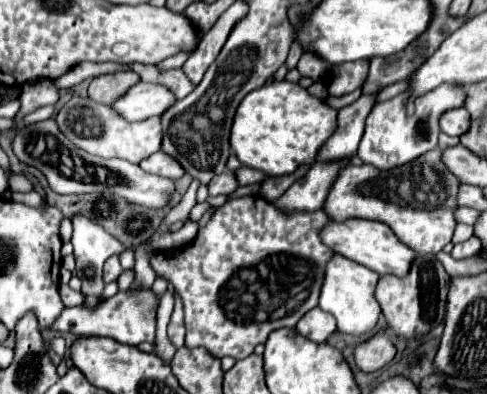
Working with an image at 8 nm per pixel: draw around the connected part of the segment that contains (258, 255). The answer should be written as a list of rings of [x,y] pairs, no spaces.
[[[242,196],[216,208],[210,222],[190,244],[170,252],[158,252],[152,258],[152,268],[158,276],[166,276],[184,302],[186,346],[202,346],[216,358],[232,356],[242,360],[254,352],[256,344],[264,344],[270,332],[294,328],[308,310],[318,306],[326,262],[336,256],[320,238],[320,230],[326,224],[328,218],[322,210],[286,216],[260,196]]]

